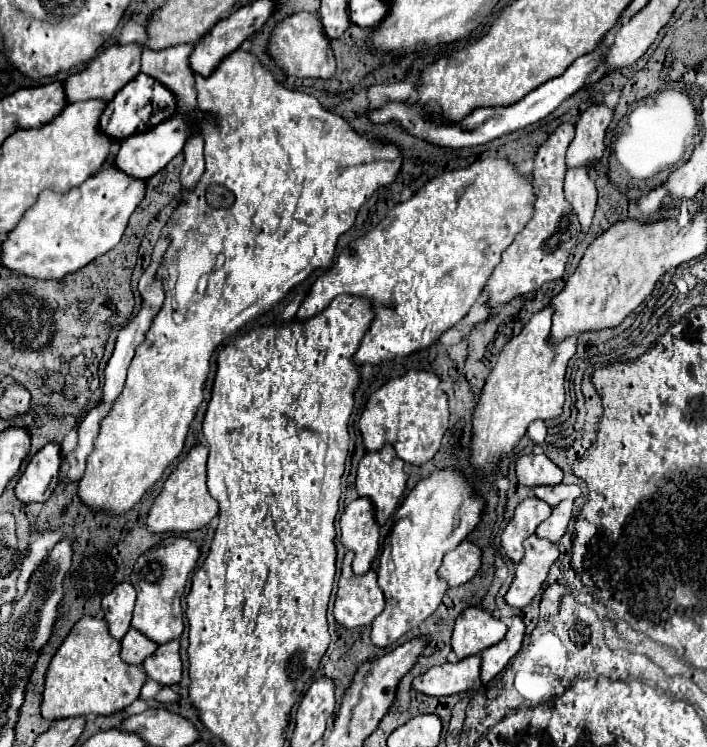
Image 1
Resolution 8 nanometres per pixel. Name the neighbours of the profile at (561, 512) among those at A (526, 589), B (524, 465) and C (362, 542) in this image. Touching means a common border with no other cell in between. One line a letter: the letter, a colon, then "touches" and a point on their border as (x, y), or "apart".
A: touches (545, 538)
B: apart
C: apart

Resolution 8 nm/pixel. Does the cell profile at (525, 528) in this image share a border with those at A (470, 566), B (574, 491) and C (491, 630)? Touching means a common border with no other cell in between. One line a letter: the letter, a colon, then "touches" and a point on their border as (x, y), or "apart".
A: apart
B: touches (542, 500)
C: apart

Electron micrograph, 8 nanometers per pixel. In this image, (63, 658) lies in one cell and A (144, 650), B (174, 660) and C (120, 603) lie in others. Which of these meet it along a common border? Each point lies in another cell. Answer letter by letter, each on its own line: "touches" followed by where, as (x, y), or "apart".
A: touches (123, 659)
B: touches (144, 671)
C: touches (110, 632)

